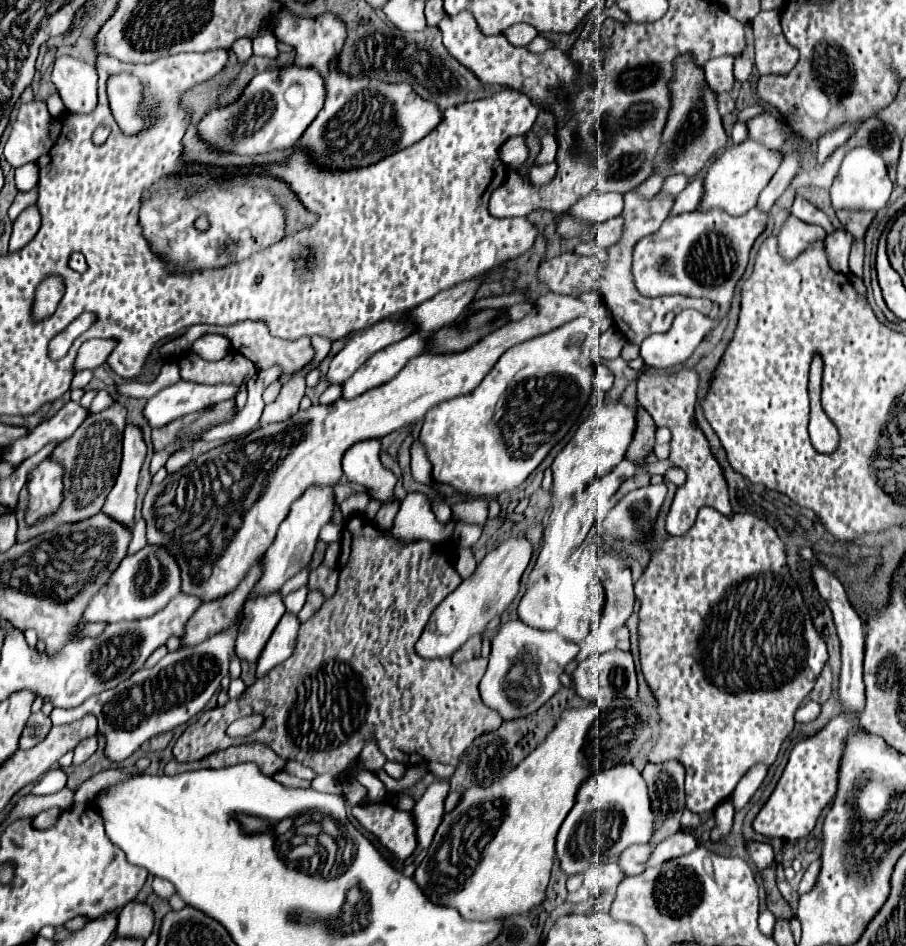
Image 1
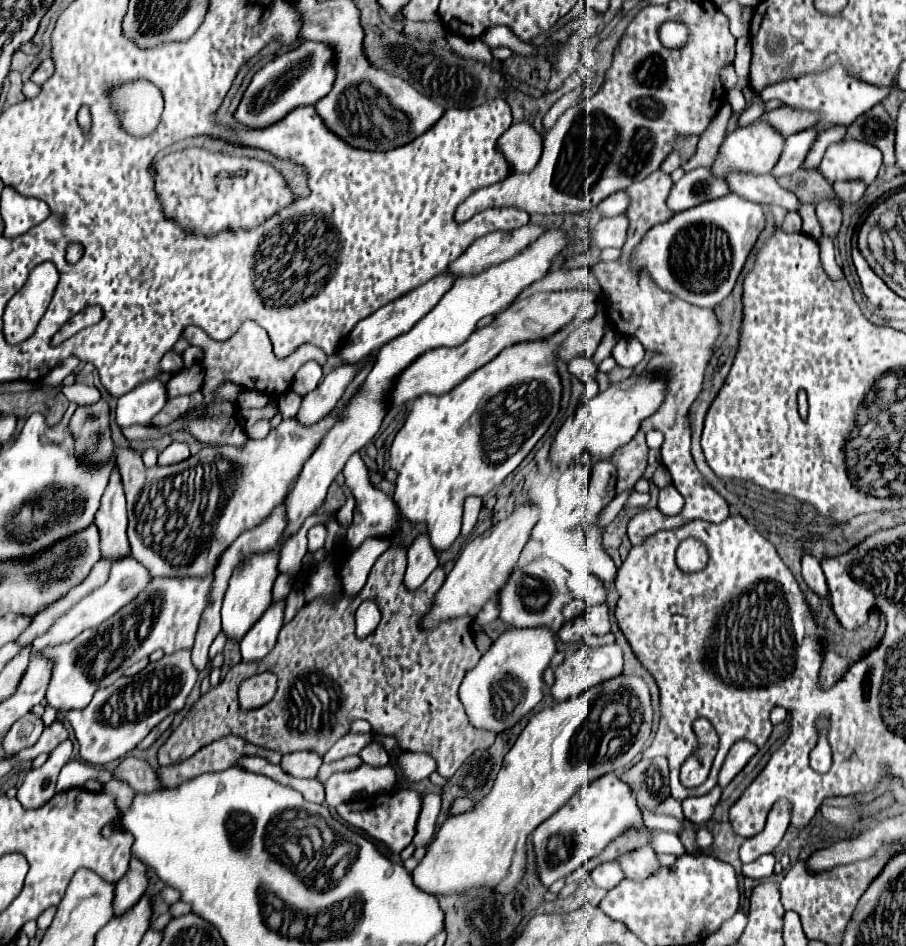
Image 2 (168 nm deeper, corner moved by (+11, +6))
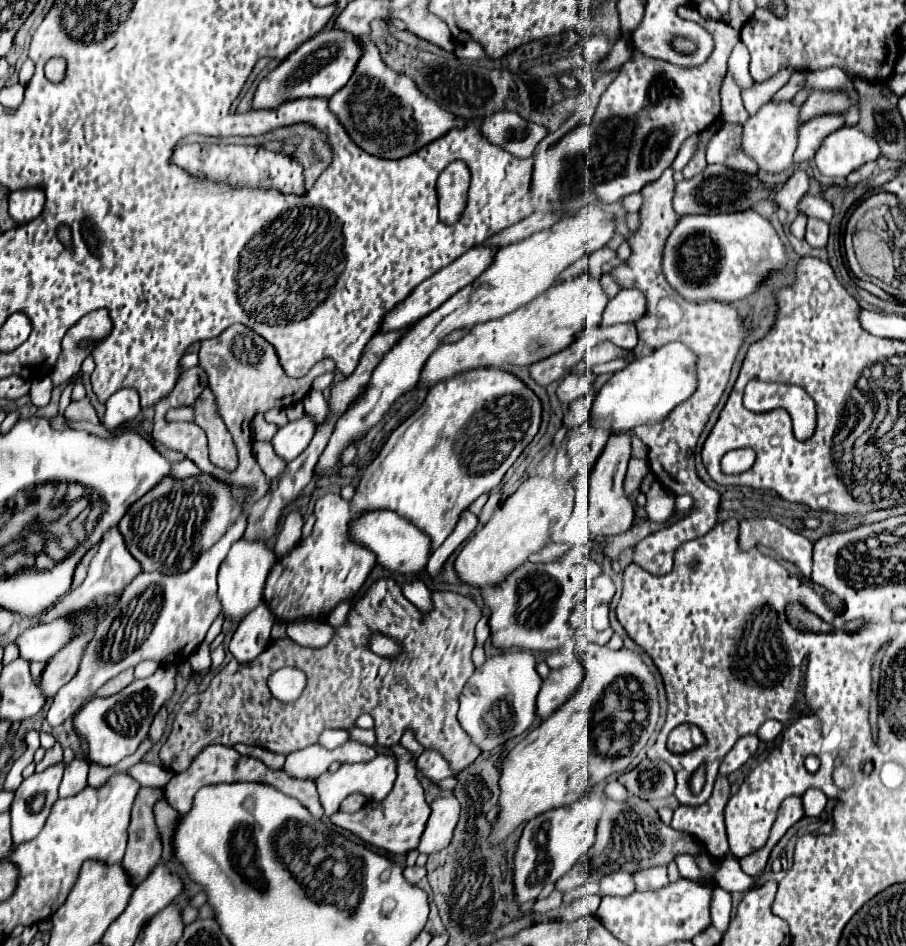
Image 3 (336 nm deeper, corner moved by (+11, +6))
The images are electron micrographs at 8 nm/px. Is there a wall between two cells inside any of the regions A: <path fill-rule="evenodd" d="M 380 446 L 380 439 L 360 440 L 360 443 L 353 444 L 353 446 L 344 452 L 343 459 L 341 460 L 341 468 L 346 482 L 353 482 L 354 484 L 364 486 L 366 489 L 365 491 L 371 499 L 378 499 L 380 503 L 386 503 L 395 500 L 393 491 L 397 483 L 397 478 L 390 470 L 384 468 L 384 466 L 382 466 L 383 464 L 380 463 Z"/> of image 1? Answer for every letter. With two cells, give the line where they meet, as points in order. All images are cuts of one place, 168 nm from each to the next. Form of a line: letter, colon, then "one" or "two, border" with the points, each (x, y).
A: one

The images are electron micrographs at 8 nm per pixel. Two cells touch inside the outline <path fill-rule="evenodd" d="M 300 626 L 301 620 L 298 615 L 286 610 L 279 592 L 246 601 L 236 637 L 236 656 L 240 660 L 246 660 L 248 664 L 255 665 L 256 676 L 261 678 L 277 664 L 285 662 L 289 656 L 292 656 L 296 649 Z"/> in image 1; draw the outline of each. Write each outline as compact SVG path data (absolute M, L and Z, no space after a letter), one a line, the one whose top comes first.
M279 592L246 601L236 637L238 659L256 666L270 635L286 611Z
M288 611L282 615L255 667L257 678L265 676L265 673L270 672L277 664L285 662L289 656L292 656L296 649L300 626L301 620L298 615Z

